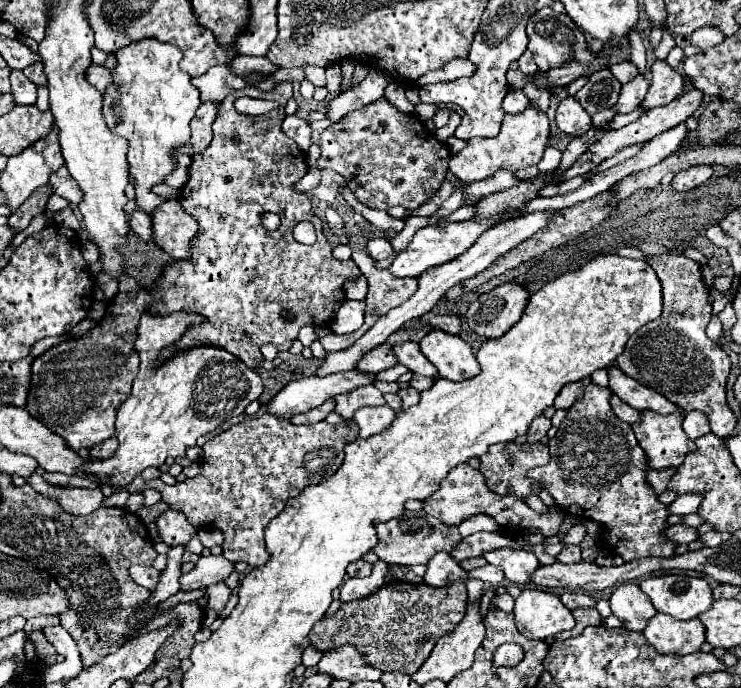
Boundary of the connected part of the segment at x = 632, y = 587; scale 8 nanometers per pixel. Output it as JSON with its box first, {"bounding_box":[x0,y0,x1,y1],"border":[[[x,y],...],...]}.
{"bounding_box":[609,582,657,632],"border":[[[635,582],[621,584],[609,598],[609,604],[613,614],[623,622],[623,626],[635,632],[641,632],[647,620],[657,614],[651,600],[641,592]]]}

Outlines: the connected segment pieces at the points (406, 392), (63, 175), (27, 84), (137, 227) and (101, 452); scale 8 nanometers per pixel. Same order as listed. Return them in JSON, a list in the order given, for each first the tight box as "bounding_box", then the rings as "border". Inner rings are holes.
[{"bounding_box":[399,386,419,408],"border":[[[413,386],[401,388],[401,390],[399,390],[399,396],[401,396],[401,400],[403,400],[403,408],[409,408],[411,404],[417,404],[417,400],[419,400],[419,392],[417,392]]]},{"bounding_box":[49,166,83,206],"border":[[[61,166],[57,172],[53,172],[53,176],[49,178],[49,186],[53,188],[55,194],[69,200],[69,204],[77,206],[83,200],[81,188],[75,184],[75,180],[71,178],[71,174],[69,174],[69,170],[65,166]]]},{"bounding_box":[11,70,37,106],"border":[[[13,70],[13,76],[11,76],[11,86],[13,86],[13,100],[15,104],[19,106],[31,106],[35,104],[37,100],[37,86],[19,70]]]},{"bounding_box":[130,211,153,240],"border":[[[135,211],[133,214],[130,214],[130,227],[139,238],[143,238],[143,240],[151,240],[153,236],[153,232],[151,232],[151,219],[150,217],[142,211]]]},{"bounding_box":[89,436,117,460],"border":[[[111,436],[109,440],[93,446],[89,452],[91,452],[91,458],[93,458],[93,460],[103,460],[103,458],[107,458],[107,456],[113,456],[115,450],[117,450],[117,438]]]}]

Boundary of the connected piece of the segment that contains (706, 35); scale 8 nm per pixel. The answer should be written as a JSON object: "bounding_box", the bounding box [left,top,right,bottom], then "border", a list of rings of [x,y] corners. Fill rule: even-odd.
{"bounding_box":[691,28,723,50],"border":[[[699,28],[697,32],[691,34],[691,44],[701,48],[701,50],[707,50],[707,48],[713,48],[715,44],[719,44],[723,40],[721,32],[717,32],[717,28]]]}

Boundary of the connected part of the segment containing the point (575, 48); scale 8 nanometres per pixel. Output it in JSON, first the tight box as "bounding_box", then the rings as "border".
{"bounding_box":[527,8,595,70],"border":[[[541,8],[537,10],[529,20],[527,20],[527,36],[529,36],[529,50],[535,56],[535,62],[539,66],[539,70],[549,70],[549,68],[557,68],[561,64],[567,64],[571,58],[577,62],[589,62],[595,56],[587,50],[587,44],[583,40],[583,34],[579,30],[577,24],[573,24],[573,20],[563,12],[557,14],[551,8]]]}

